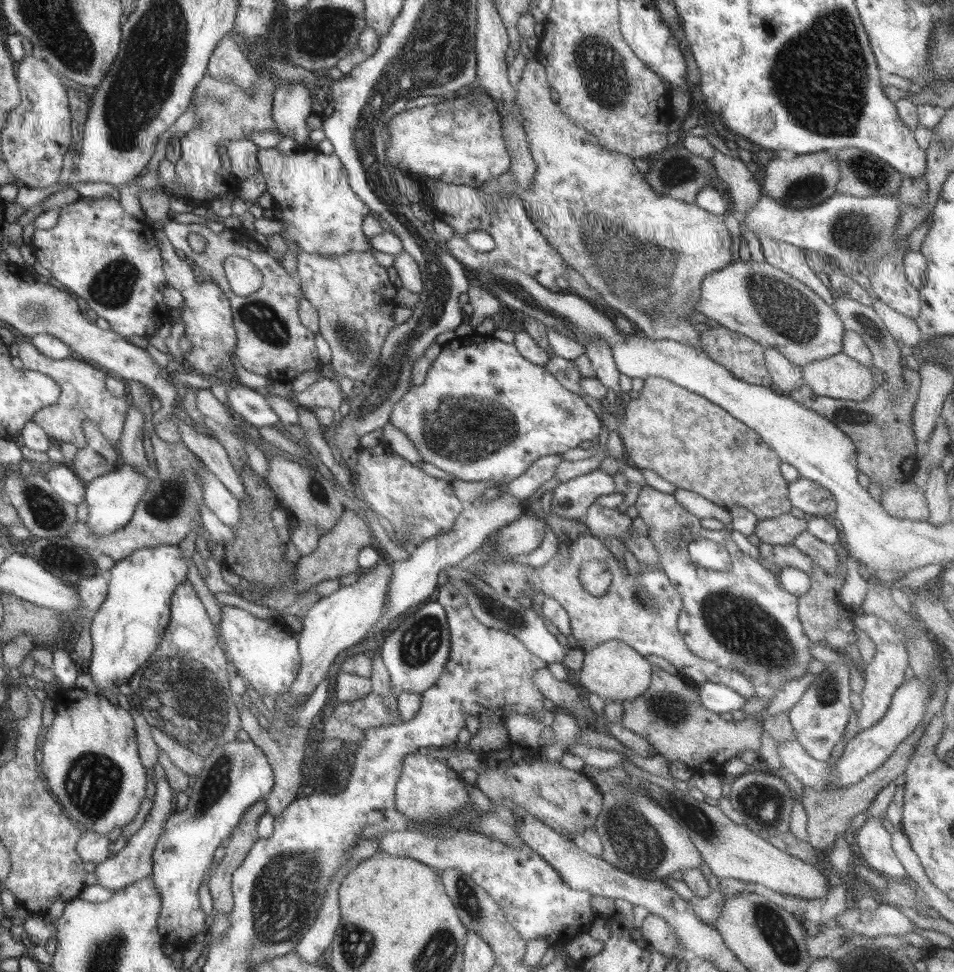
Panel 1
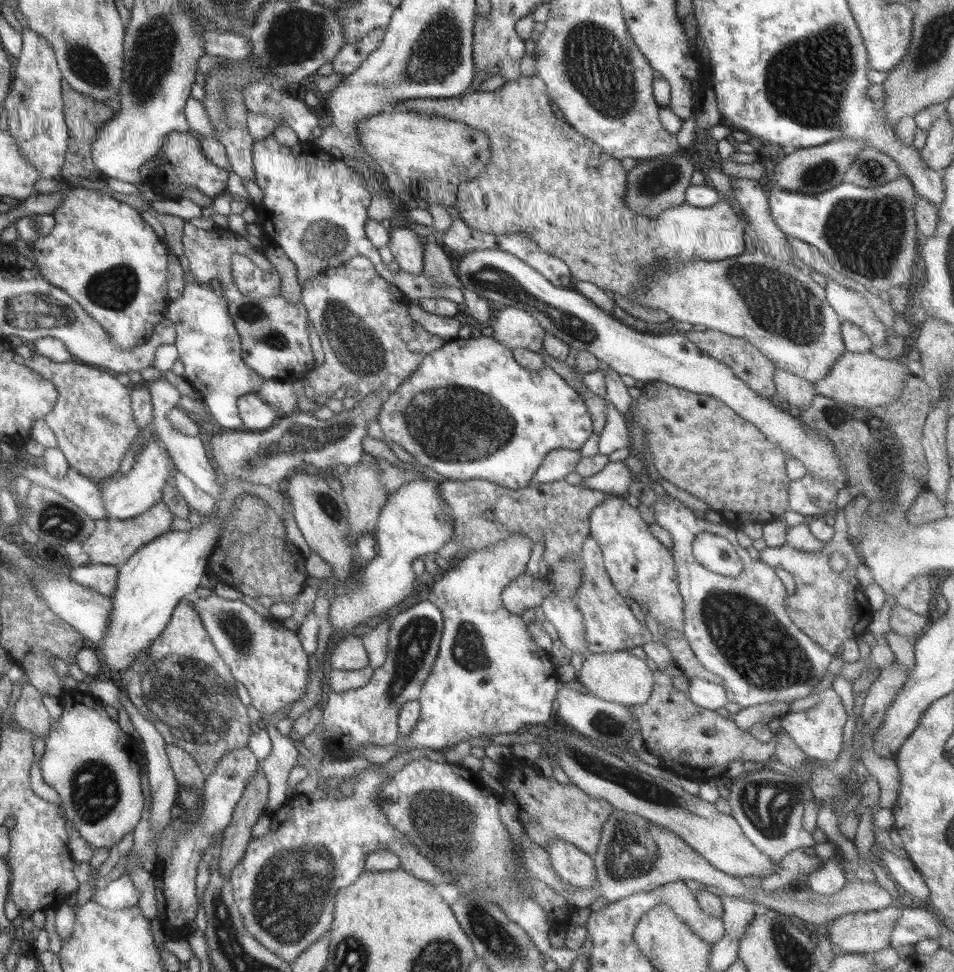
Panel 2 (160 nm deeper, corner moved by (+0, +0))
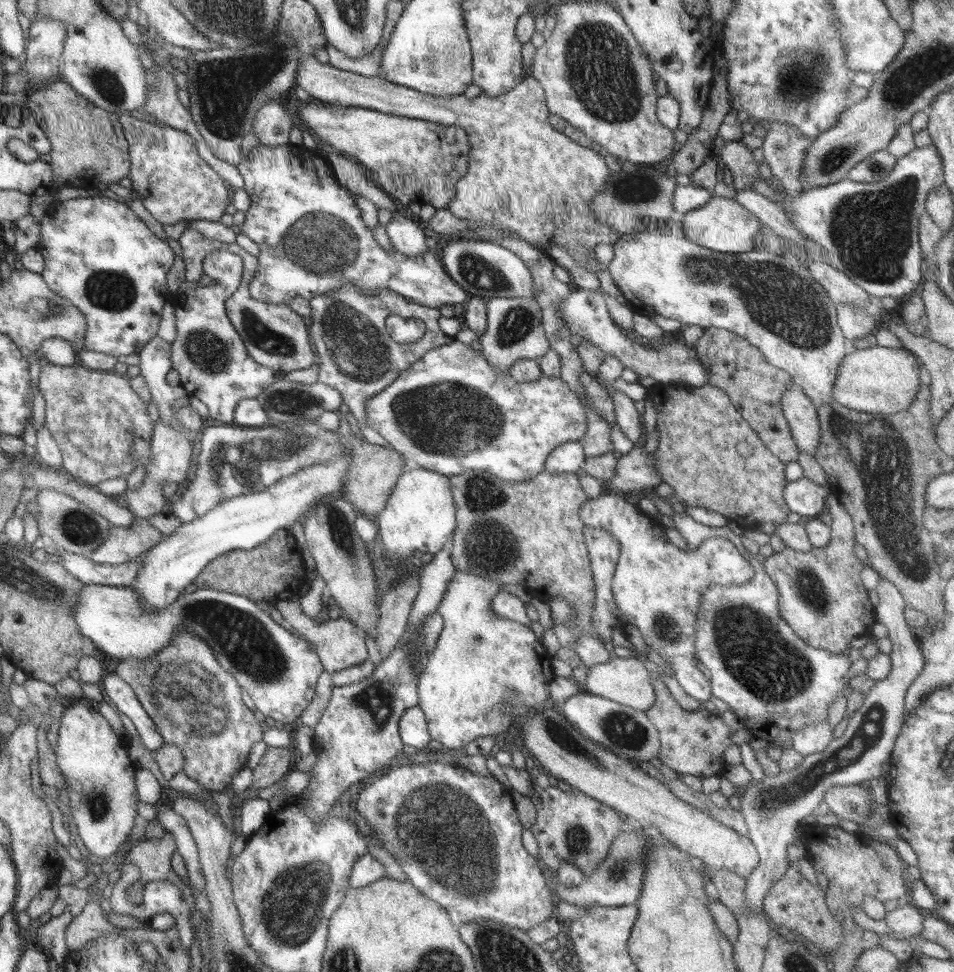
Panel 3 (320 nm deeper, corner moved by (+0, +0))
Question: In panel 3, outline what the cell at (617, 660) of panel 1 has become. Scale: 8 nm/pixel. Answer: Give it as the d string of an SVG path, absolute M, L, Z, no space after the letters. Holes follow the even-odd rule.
M614 656L608 662L594 664L589 667L583 691L646 713L655 704L656 696L652 674L643 663L634 657Z

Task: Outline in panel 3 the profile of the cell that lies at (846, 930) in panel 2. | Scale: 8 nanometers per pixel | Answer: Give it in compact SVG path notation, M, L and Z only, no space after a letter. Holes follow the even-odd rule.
M908 902L903 907L898 906L893 911L887 912L885 920L895 936L907 940L921 933L923 915L923 910Z

